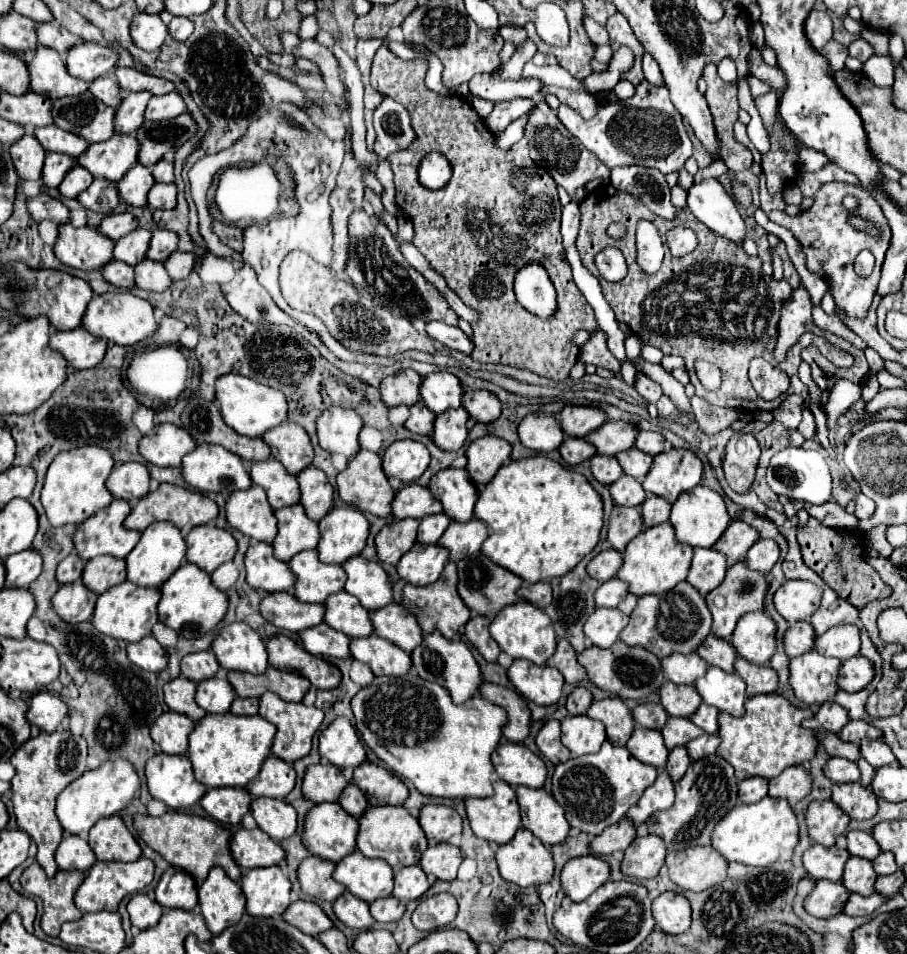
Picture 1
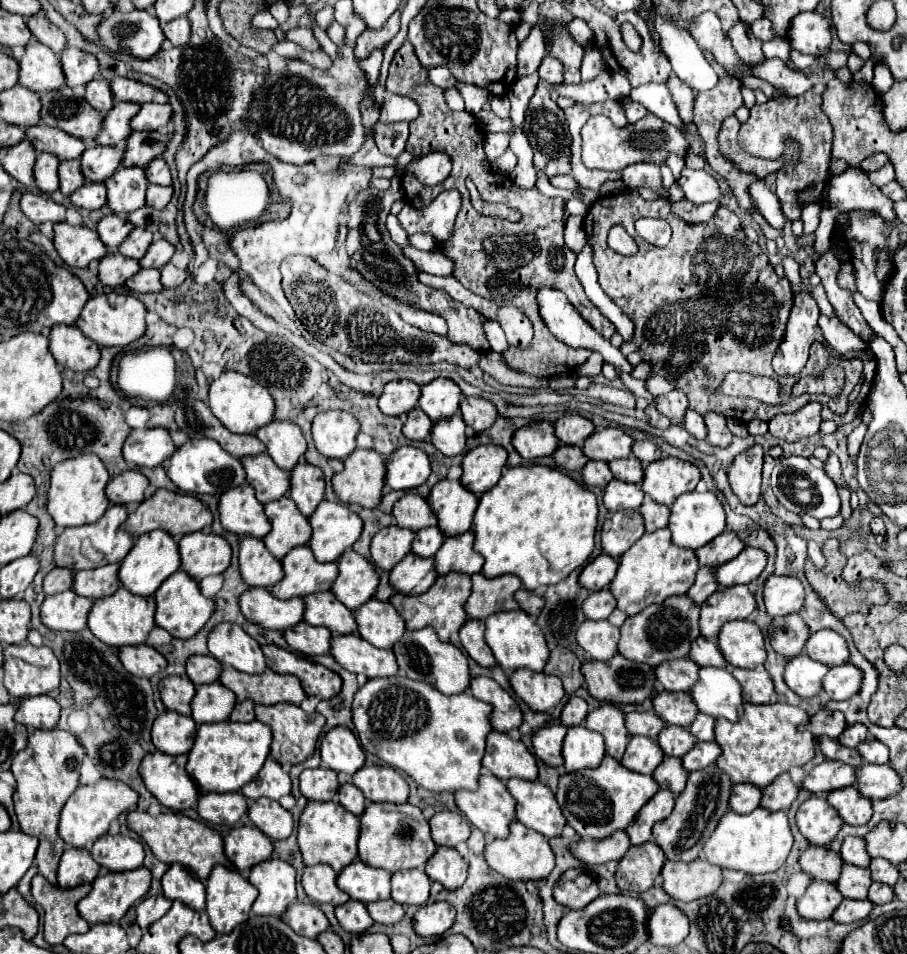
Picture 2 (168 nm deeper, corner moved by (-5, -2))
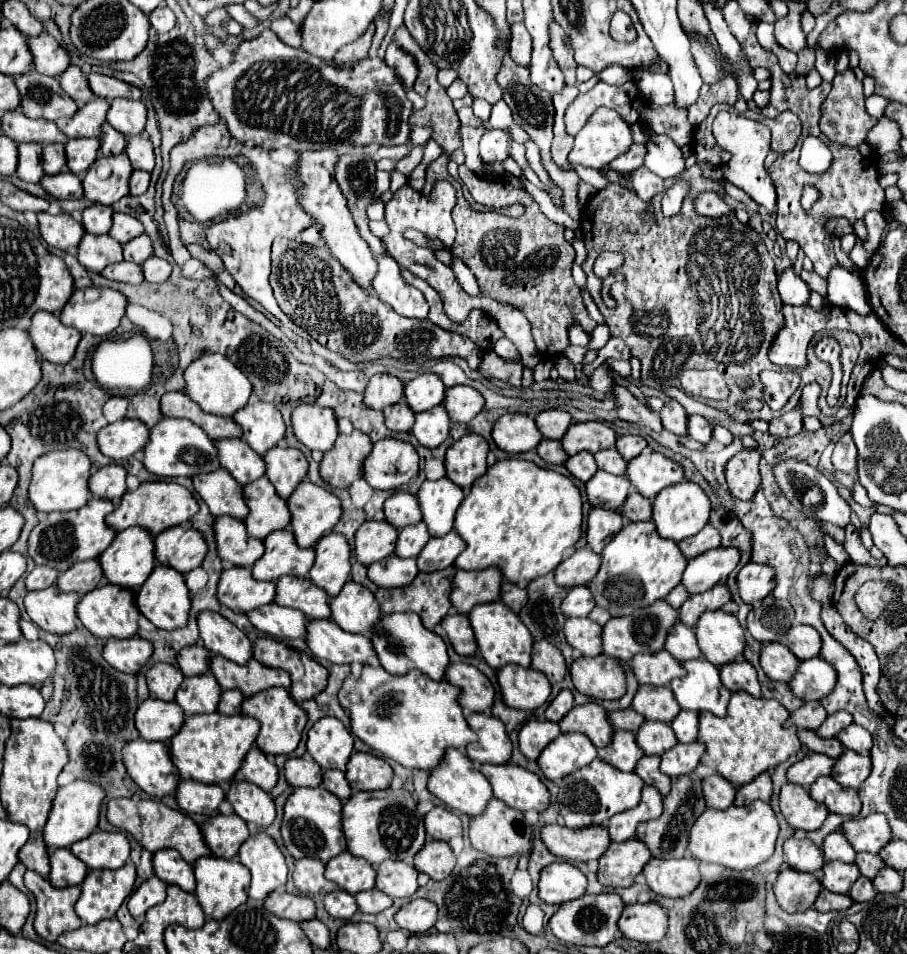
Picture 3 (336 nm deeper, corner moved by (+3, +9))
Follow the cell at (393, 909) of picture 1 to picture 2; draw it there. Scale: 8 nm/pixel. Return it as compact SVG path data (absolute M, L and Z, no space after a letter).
M394 900L370 902L370 904L368 904L368 912L370 912L370 916L372 916L374 922L386 924L386 926L400 922L400 920L404 918L404 914L406 914L404 906L400 906L400 904L394 902Z

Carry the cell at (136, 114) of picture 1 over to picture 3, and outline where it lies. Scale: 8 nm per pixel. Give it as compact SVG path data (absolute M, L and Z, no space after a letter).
M92 99L86 103L78 113L72 115L72 119L62 127L62 133L72 137L100 137L100 125L106 121L106 111L110 103L106 99Z

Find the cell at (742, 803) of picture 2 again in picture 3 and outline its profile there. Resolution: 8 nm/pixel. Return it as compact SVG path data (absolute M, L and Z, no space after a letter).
M708 775L702 781L704 781L702 793L704 793L704 801L708 807L728 809L734 803L736 787L730 781L724 781L724 777L720 775Z

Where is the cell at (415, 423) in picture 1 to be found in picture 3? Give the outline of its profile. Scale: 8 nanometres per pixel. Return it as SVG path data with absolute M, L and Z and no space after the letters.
M398 401L390 407L390 413L386 411L386 427L390 431L410 431L414 425L414 413L406 405L406 401Z

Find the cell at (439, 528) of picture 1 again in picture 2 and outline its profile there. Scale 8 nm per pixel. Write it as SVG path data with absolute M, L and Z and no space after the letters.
M430 526L430 528L416 532L416 538L412 542L412 552L422 556L422 558L428 558L428 556L434 556L440 550L442 542L444 542L444 534L440 532L440 528Z

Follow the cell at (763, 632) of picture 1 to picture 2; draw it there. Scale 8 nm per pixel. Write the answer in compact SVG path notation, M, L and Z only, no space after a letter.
M736 620L724 624L718 638L718 646L724 658L738 668L756 668L756 664L764 664L764 644L764 632L756 622L750 620Z

